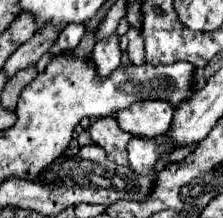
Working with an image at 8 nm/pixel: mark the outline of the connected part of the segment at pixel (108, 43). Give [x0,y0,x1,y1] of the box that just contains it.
[93,34,123,76]

